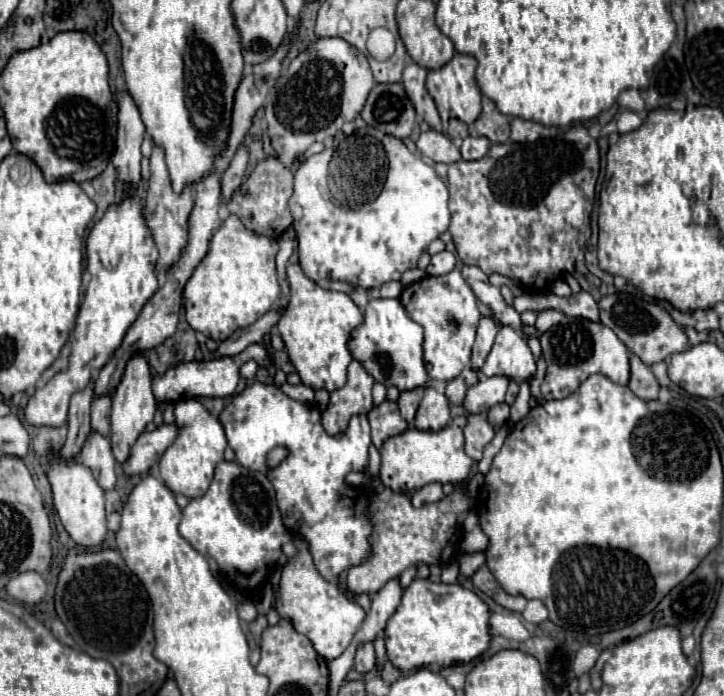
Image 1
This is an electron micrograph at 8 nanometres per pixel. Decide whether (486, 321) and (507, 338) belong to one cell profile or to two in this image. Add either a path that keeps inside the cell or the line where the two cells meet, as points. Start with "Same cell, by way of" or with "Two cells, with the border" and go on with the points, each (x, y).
Two cells, with the border (479, 372), (480, 369), (483, 367), (483, 364), (485, 363), (485, 360), (487, 359), (487, 356), (489, 355), (491, 348), (493, 347), (500, 325)

